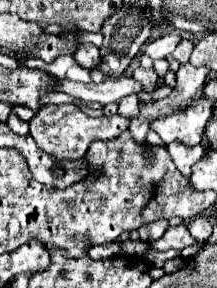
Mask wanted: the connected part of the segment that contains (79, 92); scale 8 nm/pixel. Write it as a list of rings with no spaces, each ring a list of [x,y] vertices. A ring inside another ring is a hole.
[[[120,76],[120,78],[106,78],[100,84],[80,84],[80,82],[72,82],[68,78],[62,78],[54,84],[54,88],[58,92],[66,92],[74,98],[80,98],[84,102],[100,102],[100,104],[108,104],[108,102],[118,102],[122,96],[128,94],[138,94],[142,92],[142,86],[138,82],[134,82],[132,78]]]

